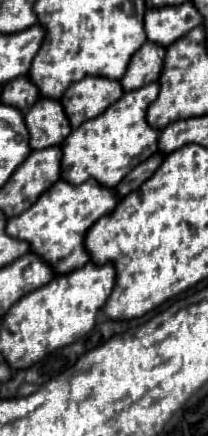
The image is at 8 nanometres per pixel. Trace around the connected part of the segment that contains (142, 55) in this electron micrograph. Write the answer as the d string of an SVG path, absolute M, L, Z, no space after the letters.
M146 42L136 54L134 58L130 58L128 70L124 74L124 78L120 80L120 86L124 92L132 92L138 90L150 82L156 82L160 78L162 66L164 66L164 48L154 44L154 42Z

